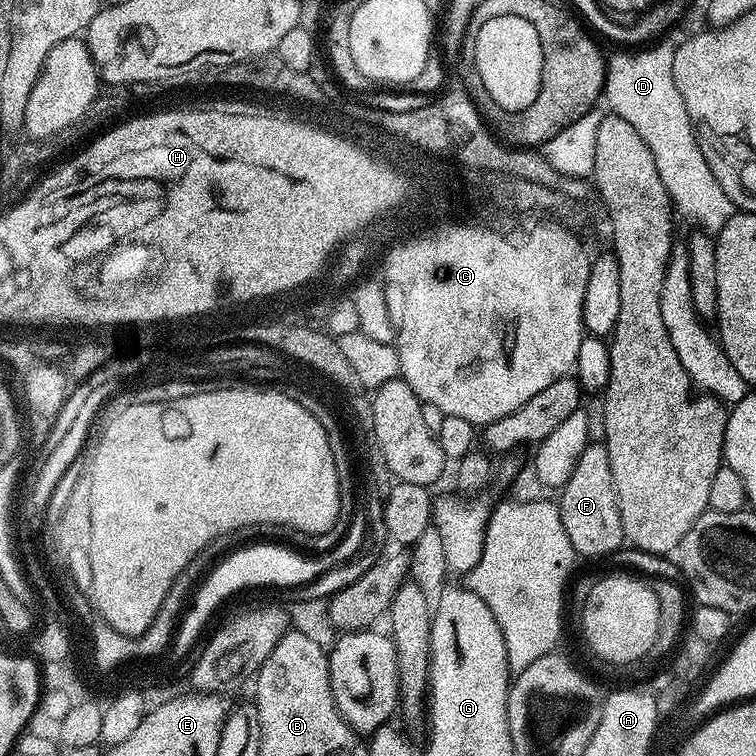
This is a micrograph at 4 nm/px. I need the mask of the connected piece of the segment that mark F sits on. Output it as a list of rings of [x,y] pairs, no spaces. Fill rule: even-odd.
[[[589,442],[578,458],[573,473],[559,489],[558,503],[562,526],[570,546],[574,546],[577,557],[608,556],[620,547],[625,547],[624,527],[616,501],[614,478],[610,474],[608,448],[602,442]]]

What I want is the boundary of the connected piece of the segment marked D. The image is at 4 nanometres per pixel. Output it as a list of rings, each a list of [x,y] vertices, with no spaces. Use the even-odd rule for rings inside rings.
[[[662,43],[609,55],[602,96],[612,107],[609,108],[611,115],[626,118],[626,122],[642,134],[642,142],[650,146],[654,166],[658,166],[662,186],[666,186],[675,211],[693,220],[697,229],[716,234],[732,217],[734,205],[726,190],[722,190],[718,178],[714,178],[696,140],[690,114],[686,114],[686,102],[682,102],[682,94],[678,94],[678,86],[674,86],[676,44]]]

